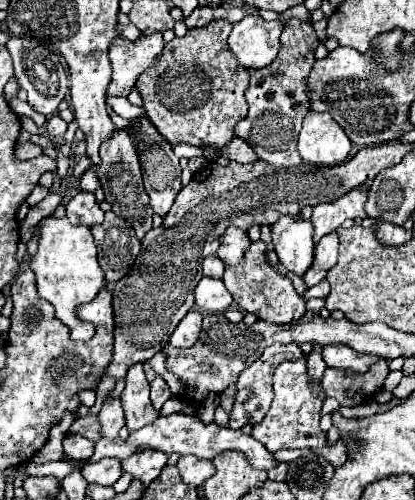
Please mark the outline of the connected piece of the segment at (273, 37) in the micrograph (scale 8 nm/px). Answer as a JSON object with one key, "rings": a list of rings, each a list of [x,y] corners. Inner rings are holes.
{"rings":[[[245,16],[233,24],[229,48],[245,68],[265,68],[277,58],[279,36],[283,24],[279,20],[265,22],[261,16]]]}

